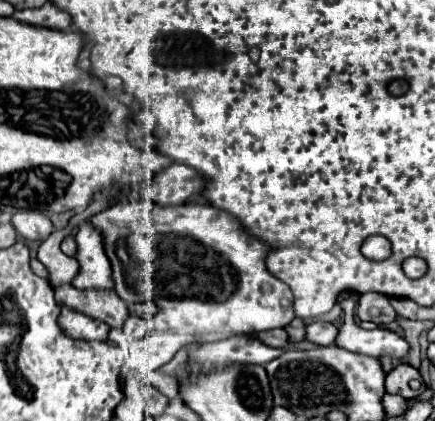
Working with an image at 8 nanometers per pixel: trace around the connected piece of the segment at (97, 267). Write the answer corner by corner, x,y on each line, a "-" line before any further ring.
85,221
79,227
75,241
77,241
77,261
81,269
71,285
75,289
113,291
115,283
113,283
111,263
103,247
103,233
97,227
93,227
89,221

